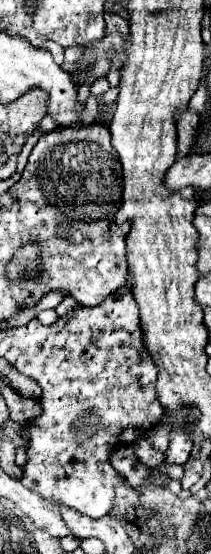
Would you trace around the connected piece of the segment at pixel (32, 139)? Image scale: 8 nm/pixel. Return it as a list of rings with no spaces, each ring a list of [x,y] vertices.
[[[34,130],[34,132],[26,138],[26,142],[24,142],[24,146],[22,146],[20,154],[18,154],[18,162],[16,162],[16,172],[18,172],[18,174],[24,170],[26,160],[28,160],[28,156],[30,156],[30,152],[32,152],[32,148],[36,146],[36,142],[38,142],[40,136],[42,136],[42,132],[40,132],[40,130]]]

